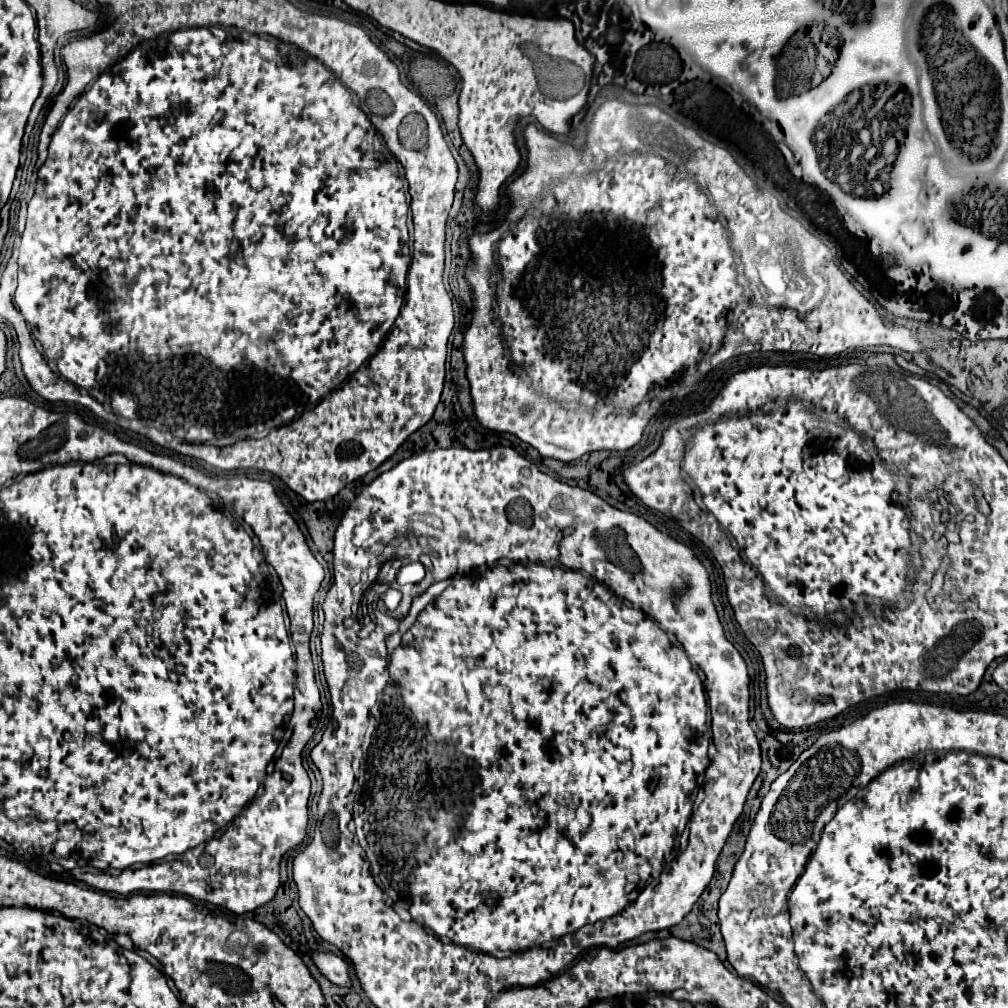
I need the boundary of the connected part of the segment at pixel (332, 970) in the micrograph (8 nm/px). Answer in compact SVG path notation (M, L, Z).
M329 951L325 953L313 953L311 955L319 971L335 985L339 987L351 987L351 975L349 975L349 963Z

